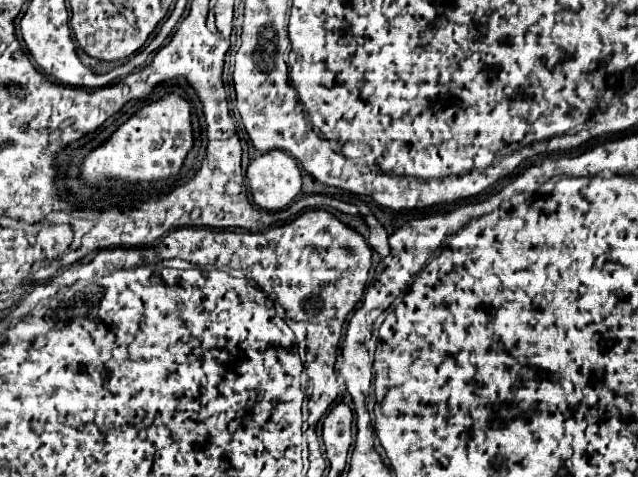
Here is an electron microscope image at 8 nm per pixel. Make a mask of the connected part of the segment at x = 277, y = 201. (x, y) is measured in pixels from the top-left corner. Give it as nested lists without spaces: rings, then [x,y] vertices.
[[[268,151],[256,157],[246,171],[252,199],[260,209],[286,209],[302,189],[298,161],[282,151]]]

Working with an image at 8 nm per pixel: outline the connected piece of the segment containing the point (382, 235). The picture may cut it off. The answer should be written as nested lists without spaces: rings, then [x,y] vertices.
[[[370,213],[364,217],[368,229],[370,229],[370,237],[368,237],[368,243],[370,247],[380,255],[380,257],[386,257],[386,253],[390,253],[390,247],[388,247],[388,233],[386,229],[378,223],[378,219]]]

